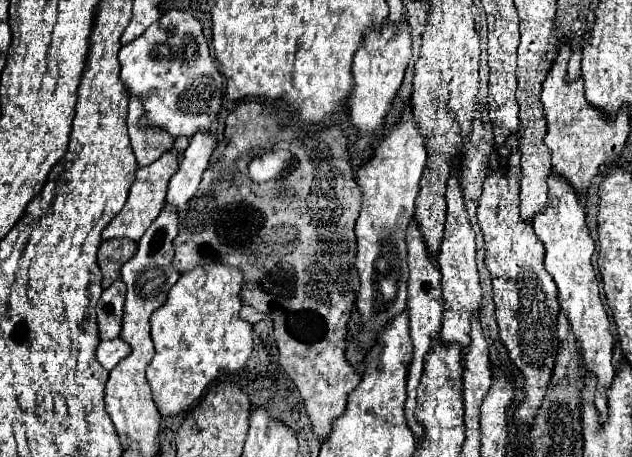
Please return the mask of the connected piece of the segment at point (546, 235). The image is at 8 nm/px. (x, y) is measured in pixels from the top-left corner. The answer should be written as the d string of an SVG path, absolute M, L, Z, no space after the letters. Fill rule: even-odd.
M552 173L548 177L548 207L532 219L534 231L538 239L546 247L546 271L552 275L558 287L558 299L560 299L560 311L568 317L570 327L580 343L580 355L582 365L590 369L598 379L598 391L596 391L596 409L602 415L602 421L608 413L606 405L606 391L612 385L614 379L614 365L612 365L612 335L608 331L608 315L604 311L604 305L600 301L600 287L596 281L596 273L592 267L592 253L594 253L594 241L590 237L590 231L584 221L584 207L580 203L580 197L576 191L572 191L570 185L566 185L564 177Z

